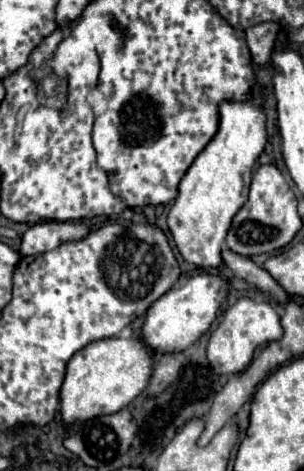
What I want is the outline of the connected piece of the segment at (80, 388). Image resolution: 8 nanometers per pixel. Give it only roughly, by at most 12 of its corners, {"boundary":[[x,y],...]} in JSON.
{"boundary":[[139,337],[77,351],[59,393],[63,425],[117,413],[147,387]]}

